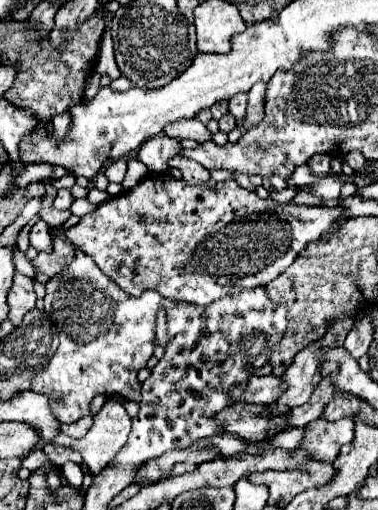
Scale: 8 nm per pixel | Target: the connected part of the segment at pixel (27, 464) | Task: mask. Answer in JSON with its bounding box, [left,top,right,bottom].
[19,450,53,480]

